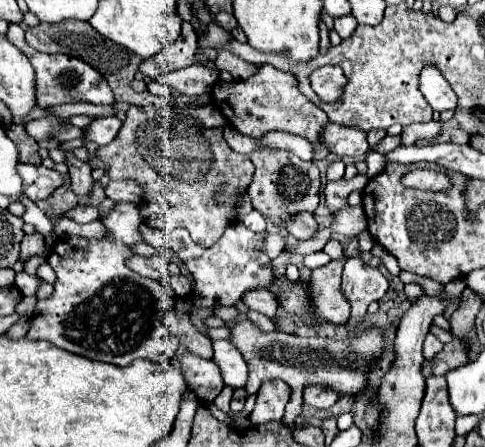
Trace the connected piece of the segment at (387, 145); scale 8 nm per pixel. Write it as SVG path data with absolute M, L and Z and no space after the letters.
M387 134L387 136L377 144L375 150L381 152L381 154L387 154L391 148L397 148L399 144L401 144L401 136L389 136L389 134Z

